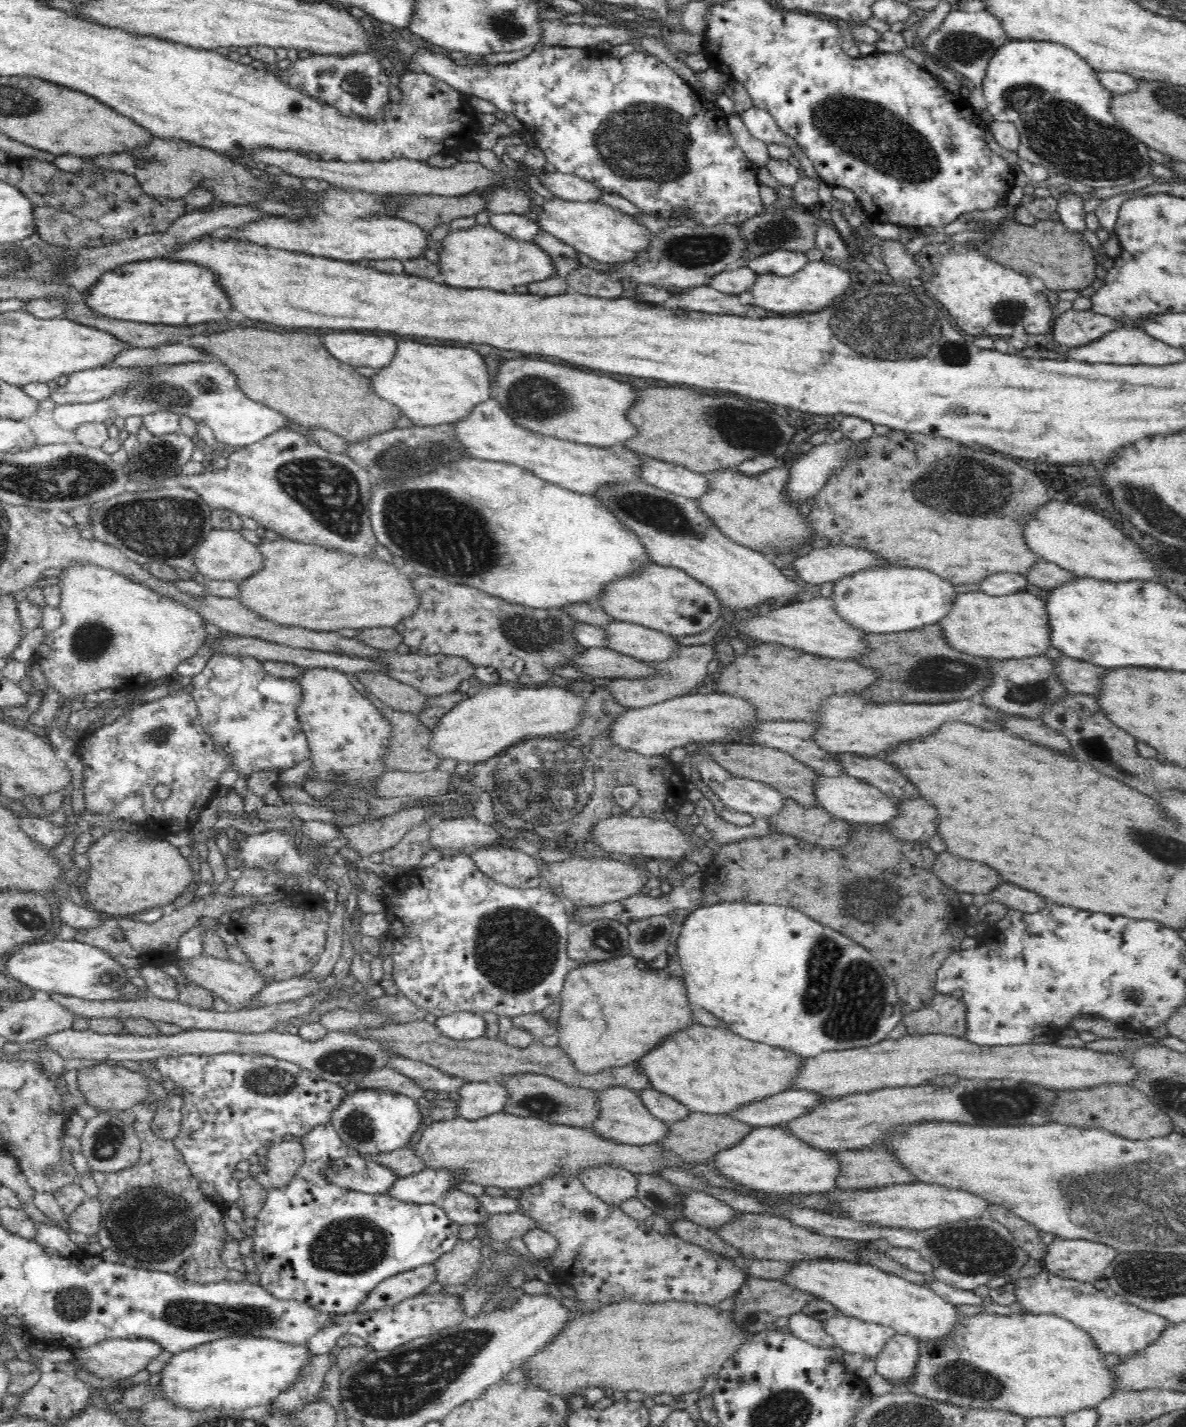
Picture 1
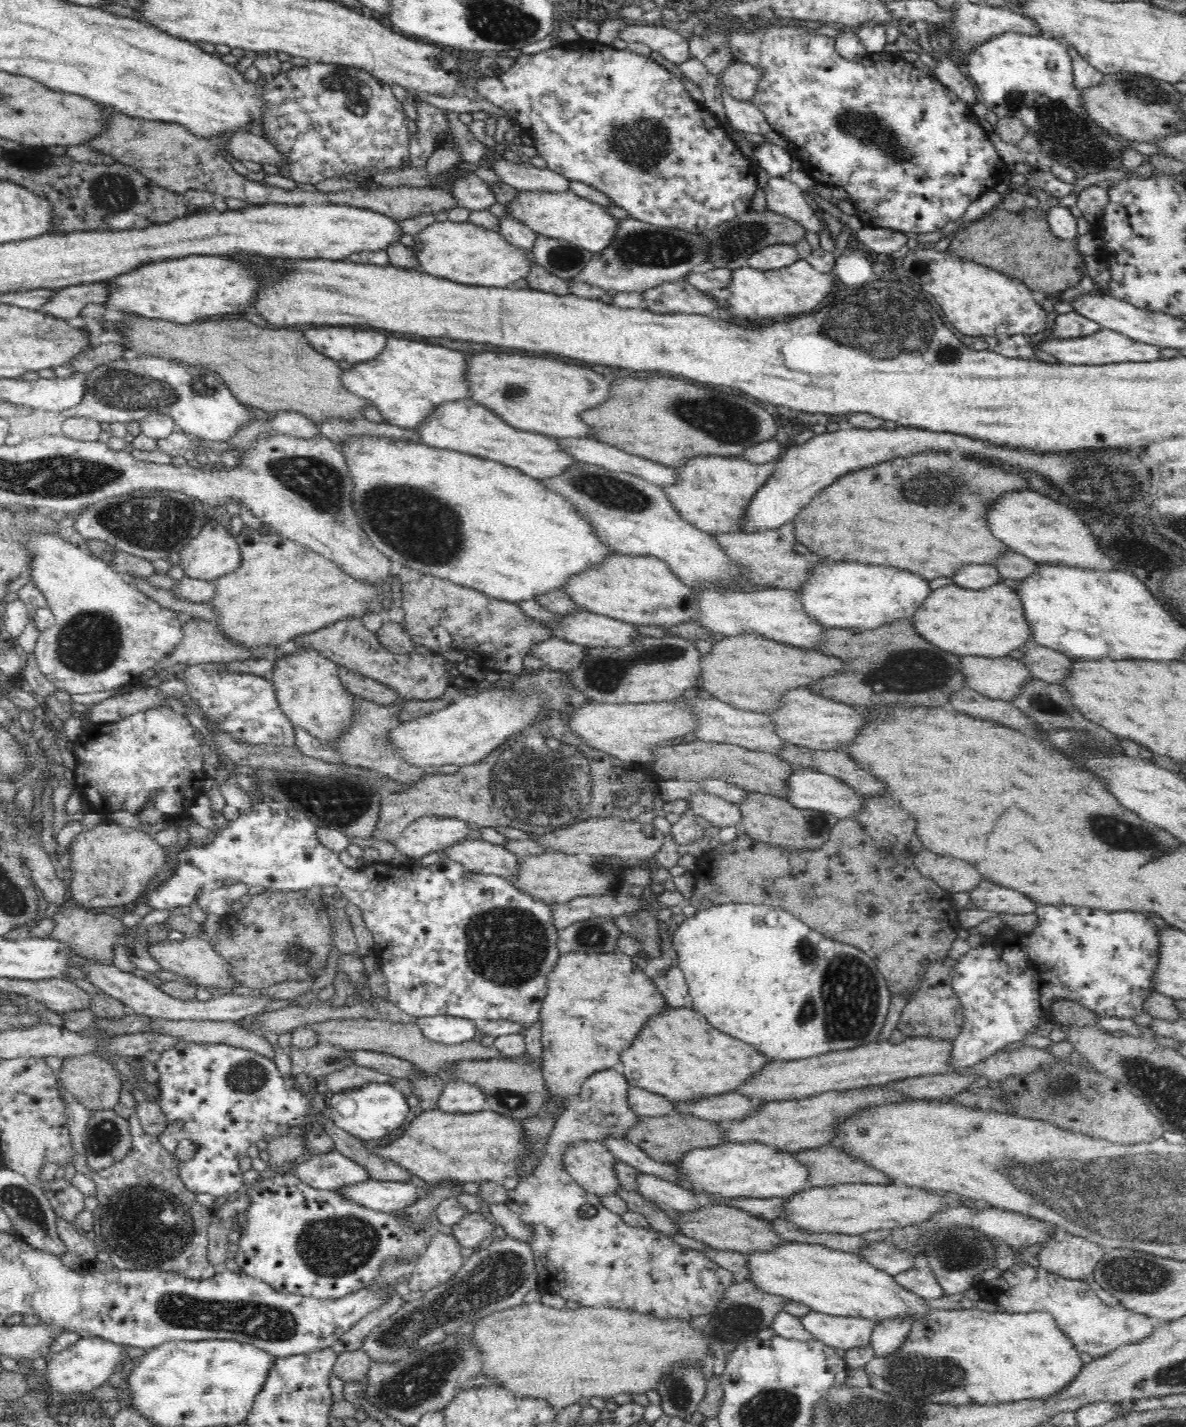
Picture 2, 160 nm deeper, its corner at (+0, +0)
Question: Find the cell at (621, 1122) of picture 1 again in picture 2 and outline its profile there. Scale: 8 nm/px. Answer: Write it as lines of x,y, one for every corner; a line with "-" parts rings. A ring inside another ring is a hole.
616,1068
596,1072
582,1084
580,1092
571,1096
566,1103
564,1114
554,1121
546,1143
544,1154
538,1164
513,1190
507,1190
505,1204
526,1224
534,1225
534,1238
528,1245
532,1247
536,1259
539,1288
544,1292
556,1293
566,1300
574,1300
580,1307
616,1307
638,1309
642,1313
664,1316
708,1315
720,1304
724,1292
736,1282
730,1269
718,1265
704,1252
678,1244
670,1235
650,1227
639,1227
626,1223
624,1217
612,1212
602,1203
598,1195
584,1190
564,1165
564,1152
582,1141
602,1142
609,1139
626,1139
628,1132
638,1126
641,1116
632,1110
628,1101
631,1086
627,1078
618,1074
-
589,1204
596,1208
595,1216
579,1215
580,1208

